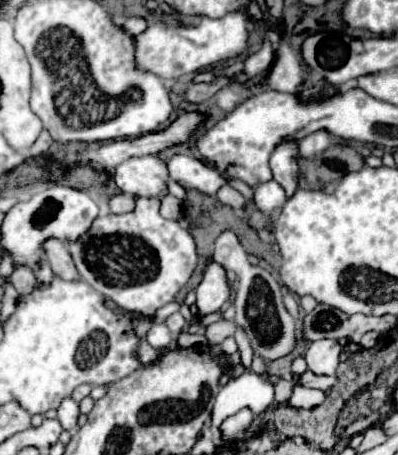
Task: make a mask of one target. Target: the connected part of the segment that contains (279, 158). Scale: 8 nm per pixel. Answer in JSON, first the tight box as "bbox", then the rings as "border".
{"bbox":[270,142,298,196],"border":[[[282,142],[270,158],[270,168],[272,168],[274,180],[286,190],[286,196],[292,196],[298,188],[298,152],[296,152],[296,146],[292,146],[290,142]]]}

